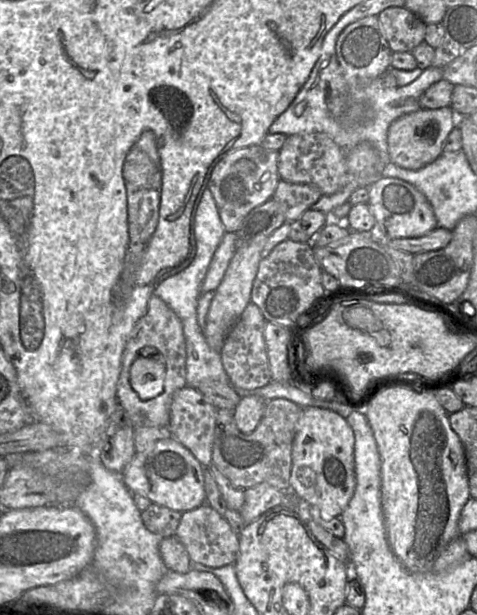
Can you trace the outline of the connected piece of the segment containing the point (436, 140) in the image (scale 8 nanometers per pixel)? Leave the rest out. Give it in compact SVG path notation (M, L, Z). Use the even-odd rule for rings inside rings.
M451 107L420 109L404 114L391 123L388 129L390 161L408 170L419 170L435 161L443 153L449 133L457 127L457 115Z

